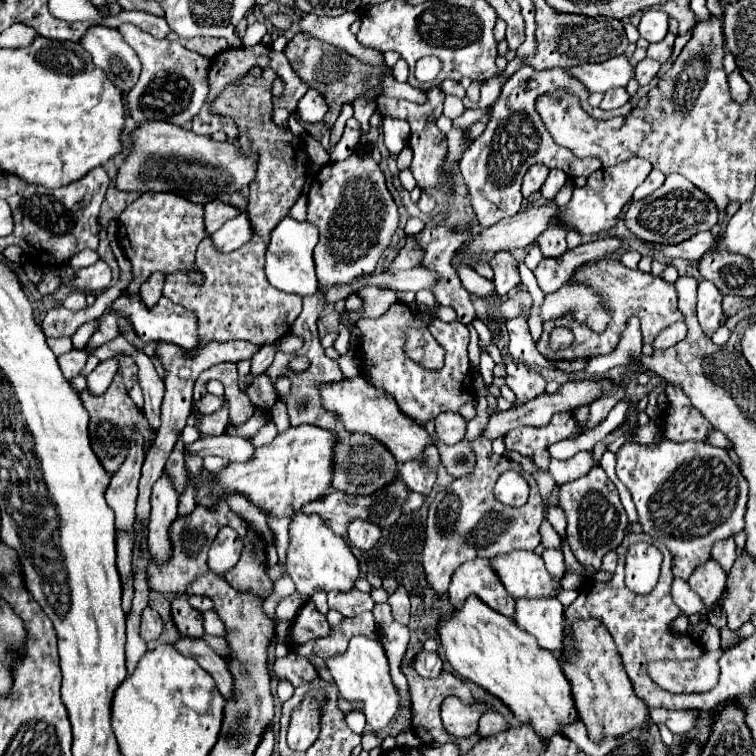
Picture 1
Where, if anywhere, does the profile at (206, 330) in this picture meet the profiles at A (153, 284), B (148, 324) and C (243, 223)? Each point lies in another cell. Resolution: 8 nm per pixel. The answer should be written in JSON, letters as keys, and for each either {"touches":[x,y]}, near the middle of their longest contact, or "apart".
{"A":{"touches":[162,285]},"B":{"touches":[187,309]},"C":{"touches":[230,251]}}

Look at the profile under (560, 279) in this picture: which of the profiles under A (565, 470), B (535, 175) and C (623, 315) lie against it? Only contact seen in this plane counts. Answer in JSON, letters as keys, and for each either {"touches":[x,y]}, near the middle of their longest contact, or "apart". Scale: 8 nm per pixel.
{"A":"apart","B":"apart","C":{"touches":[580,267]}}

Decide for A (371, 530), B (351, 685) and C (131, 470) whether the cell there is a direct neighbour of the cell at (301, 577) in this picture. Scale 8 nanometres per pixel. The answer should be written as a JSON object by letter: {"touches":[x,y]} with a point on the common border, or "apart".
{"A":{"touches":[349,544]},"B":"apart","C":"apart"}

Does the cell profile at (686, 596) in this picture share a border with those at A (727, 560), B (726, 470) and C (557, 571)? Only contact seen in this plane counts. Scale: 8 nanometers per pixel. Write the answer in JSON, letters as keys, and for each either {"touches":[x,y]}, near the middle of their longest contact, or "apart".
{"A":"apart","B":{"touches":[680,578]},"C":"apart"}

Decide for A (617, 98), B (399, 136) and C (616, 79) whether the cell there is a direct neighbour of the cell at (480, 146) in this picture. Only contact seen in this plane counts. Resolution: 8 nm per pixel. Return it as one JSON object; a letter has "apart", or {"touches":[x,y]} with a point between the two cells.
{"A":{"touches":[613,108]},"B":"apart","C":{"touches":[580,80]}}

